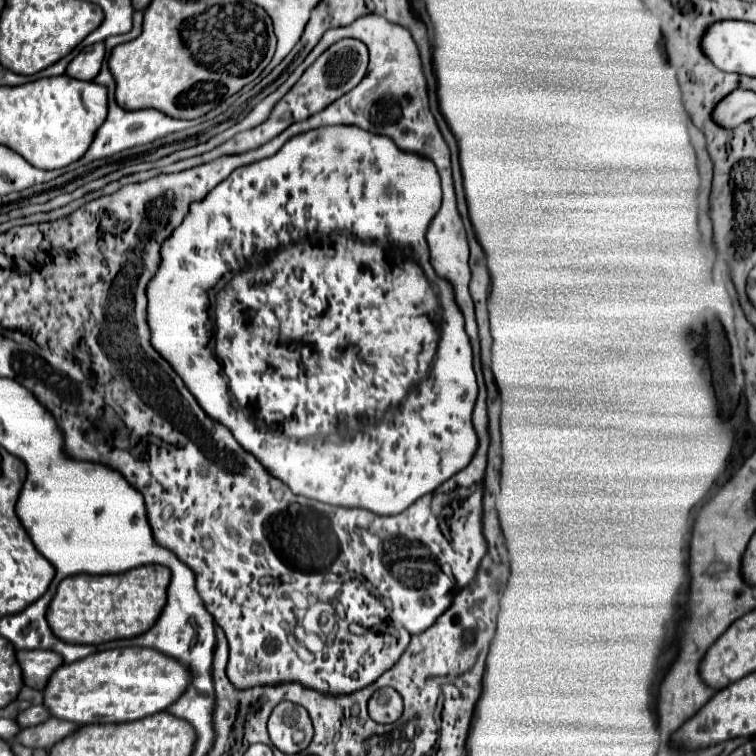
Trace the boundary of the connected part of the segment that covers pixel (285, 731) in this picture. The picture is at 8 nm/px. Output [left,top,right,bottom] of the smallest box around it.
[269,701,313,754]

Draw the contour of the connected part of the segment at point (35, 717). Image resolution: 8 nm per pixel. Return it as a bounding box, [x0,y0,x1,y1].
[17,705,49,729]

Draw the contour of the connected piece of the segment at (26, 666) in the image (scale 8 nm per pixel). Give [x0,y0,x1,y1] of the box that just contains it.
[17,649,63,691]

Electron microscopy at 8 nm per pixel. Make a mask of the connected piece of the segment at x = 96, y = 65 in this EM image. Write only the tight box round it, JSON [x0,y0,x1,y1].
[67,43,105,81]

